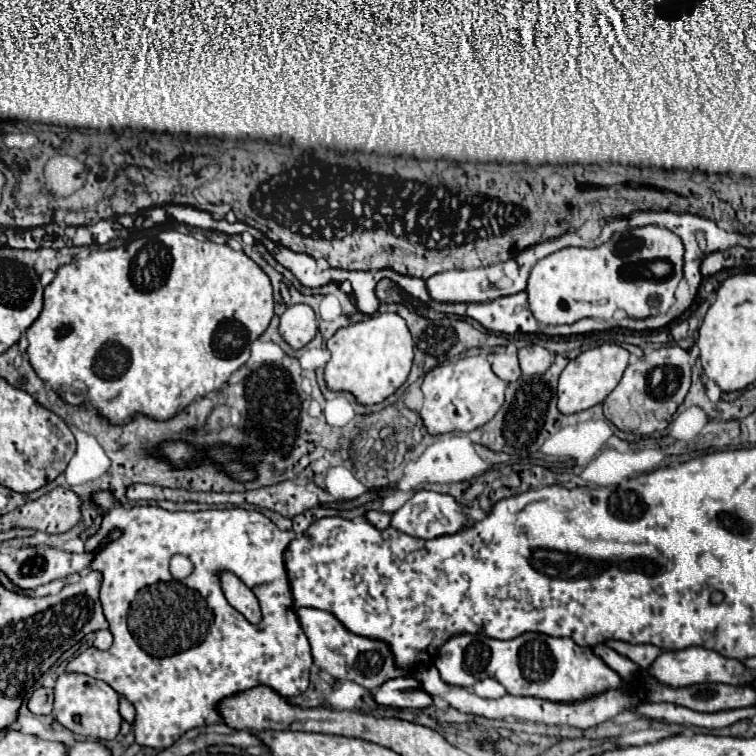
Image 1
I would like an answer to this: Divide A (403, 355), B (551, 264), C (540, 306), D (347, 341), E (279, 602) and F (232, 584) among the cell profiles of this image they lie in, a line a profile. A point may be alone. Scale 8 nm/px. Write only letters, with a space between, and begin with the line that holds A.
A D
B C
E
F

